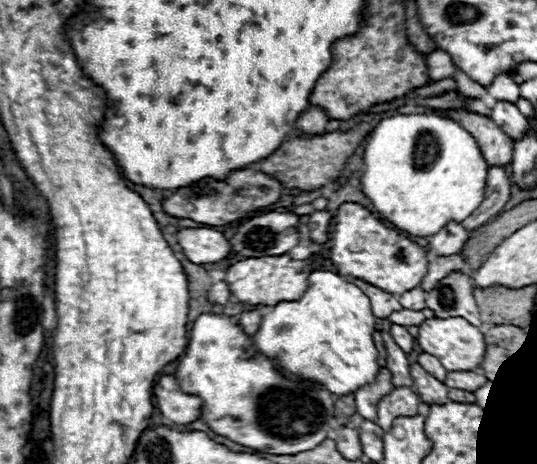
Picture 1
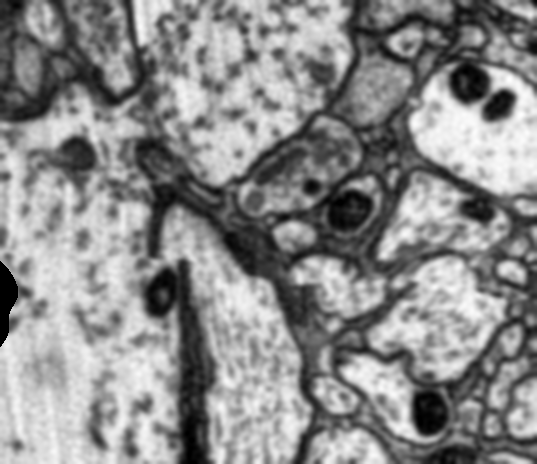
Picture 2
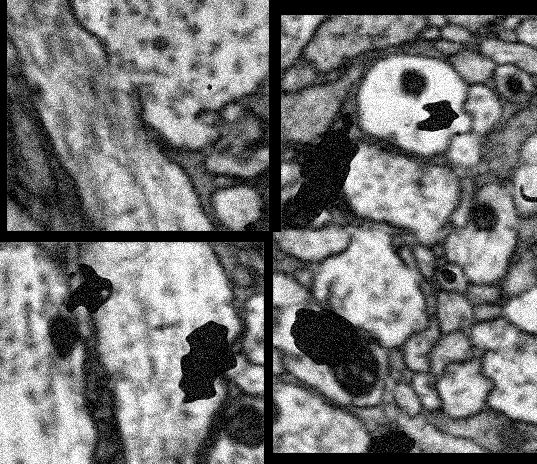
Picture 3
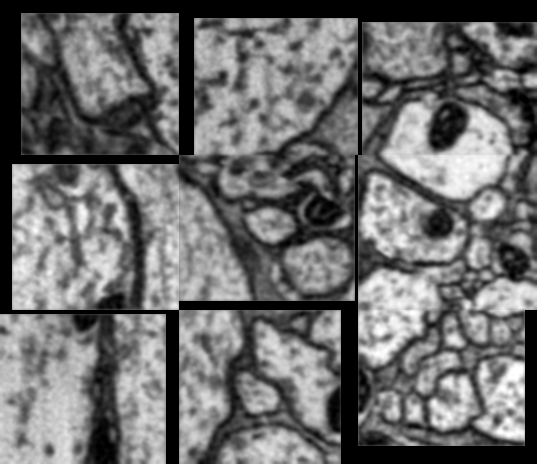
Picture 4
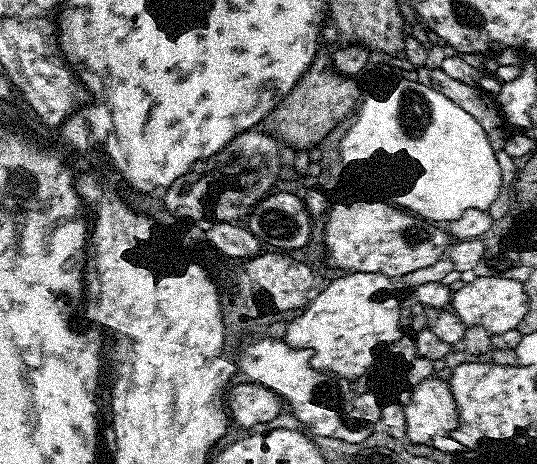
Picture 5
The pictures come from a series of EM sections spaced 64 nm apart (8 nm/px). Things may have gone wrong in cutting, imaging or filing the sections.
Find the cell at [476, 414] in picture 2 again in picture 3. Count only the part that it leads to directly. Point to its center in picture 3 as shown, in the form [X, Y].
[406, 398]

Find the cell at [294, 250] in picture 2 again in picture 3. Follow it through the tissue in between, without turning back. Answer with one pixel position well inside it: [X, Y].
[239, 208]

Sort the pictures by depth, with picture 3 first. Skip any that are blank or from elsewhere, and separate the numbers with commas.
3, 1, 4, 5, 2

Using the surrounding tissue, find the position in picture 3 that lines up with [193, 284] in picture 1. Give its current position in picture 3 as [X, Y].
[228, 271]

